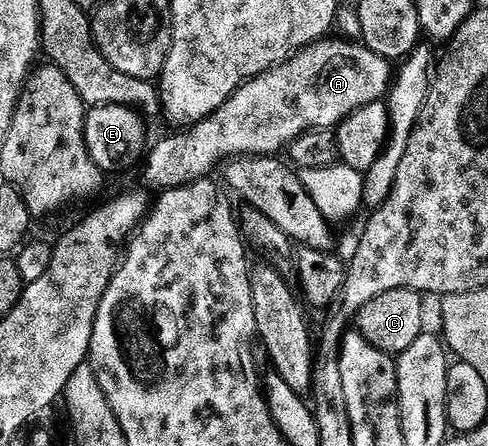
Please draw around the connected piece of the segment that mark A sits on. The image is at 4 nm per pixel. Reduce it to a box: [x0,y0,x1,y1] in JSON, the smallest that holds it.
[144,40,392,190]

